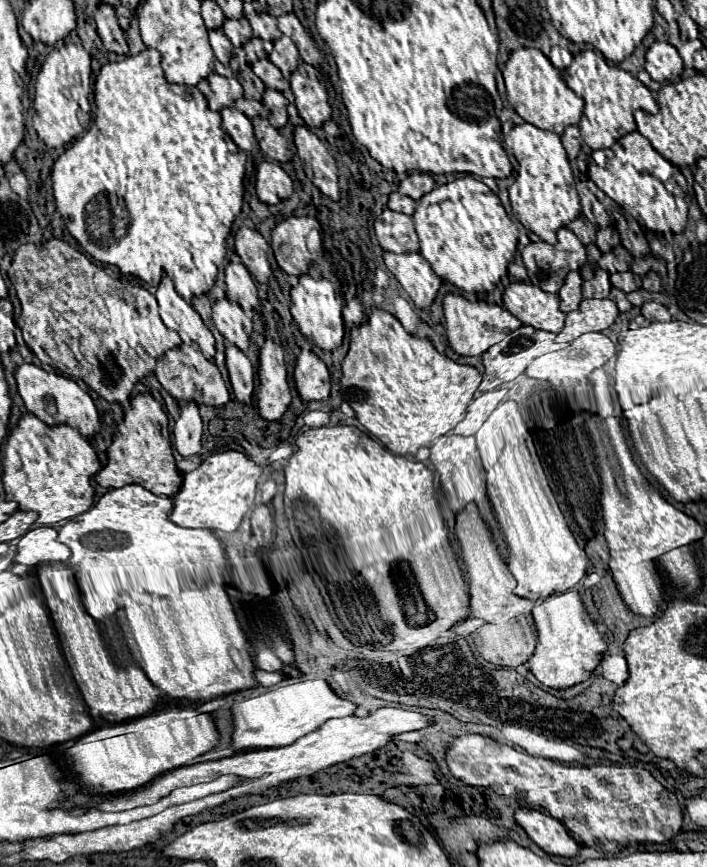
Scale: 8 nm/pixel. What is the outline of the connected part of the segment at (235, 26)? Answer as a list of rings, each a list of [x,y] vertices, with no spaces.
[[[241,17],[241,19],[225,19],[221,29],[229,37],[229,41],[233,43],[235,49],[239,49],[243,43],[247,43],[253,37],[251,25],[249,25],[249,21],[245,17]]]

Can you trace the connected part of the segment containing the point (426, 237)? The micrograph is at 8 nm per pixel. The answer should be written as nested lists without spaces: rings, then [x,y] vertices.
[[[471,175],[457,177],[455,181],[445,185],[437,185],[431,193],[423,195],[415,207],[413,221],[421,243],[421,255],[427,259],[431,269],[443,281],[449,281],[467,293],[491,293],[507,273],[507,265],[513,261],[513,255],[517,251],[519,231],[507,217],[499,197],[485,183]]]

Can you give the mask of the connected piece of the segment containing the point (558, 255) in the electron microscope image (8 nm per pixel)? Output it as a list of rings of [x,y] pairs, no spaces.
[[[565,227],[557,231],[557,245],[545,241],[529,243],[521,255],[531,283],[547,293],[557,293],[567,273],[579,271],[587,261],[583,243]]]

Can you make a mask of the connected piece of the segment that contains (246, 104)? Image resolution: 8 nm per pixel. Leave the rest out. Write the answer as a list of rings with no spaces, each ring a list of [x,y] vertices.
[[[241,97],[241,99],[237,99],[235,107],[237,107],[241,113],[245,113],[249,119],[253,119],[255,115],[265,115],[263,103],[261,103],[261,101],[255,101],[255,99],[245,99],[245,97]]]

